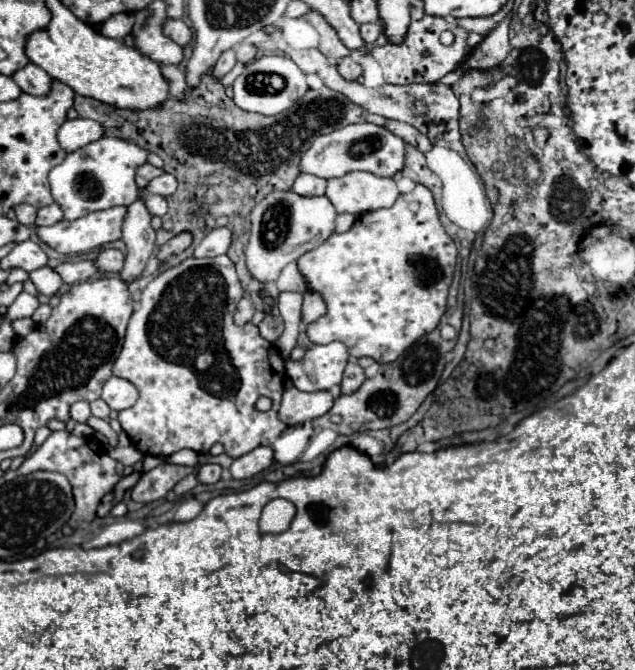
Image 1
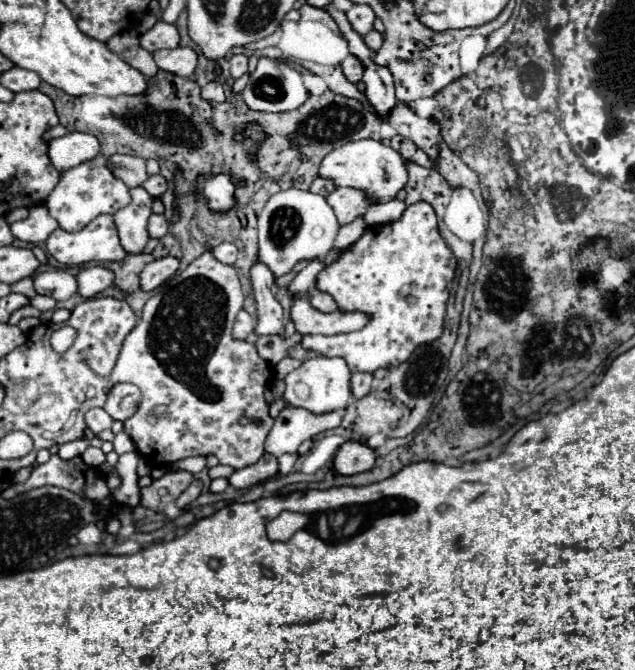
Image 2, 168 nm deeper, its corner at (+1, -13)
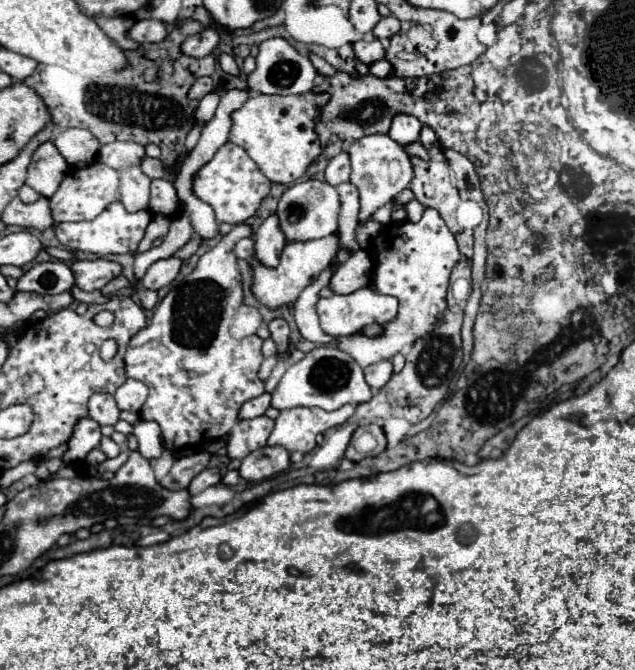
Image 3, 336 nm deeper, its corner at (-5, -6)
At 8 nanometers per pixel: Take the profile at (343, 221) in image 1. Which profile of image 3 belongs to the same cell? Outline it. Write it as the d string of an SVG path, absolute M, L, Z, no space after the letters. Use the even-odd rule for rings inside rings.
M388 134L364 136L362 140L356 140L350 146L348 154L352 164L350 182L360 190L358 218L360 218L360 224L366 224L366 220L370 220L380 206L384 206L394 196L398 196L398 192L408 188L408 184L412 182L412 162L410 162L410 156L404 152L404 148L398 142L394 142Z

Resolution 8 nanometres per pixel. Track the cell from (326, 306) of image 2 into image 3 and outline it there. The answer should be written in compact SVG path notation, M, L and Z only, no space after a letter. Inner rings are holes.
M358 250L344 264L340 264L336 268L328 286L334 294L346 296L346 294L356 292L358 288L362 288L364 284L370 282L370 270L372 270L370 252Z

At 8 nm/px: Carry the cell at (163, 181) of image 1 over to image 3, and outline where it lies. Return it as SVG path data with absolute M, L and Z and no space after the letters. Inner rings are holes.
M144 158L142 164L140 164L142 172L148 176L148 178L164 178L164 168L162 168L162 162L160 160L154 160L154 158Z

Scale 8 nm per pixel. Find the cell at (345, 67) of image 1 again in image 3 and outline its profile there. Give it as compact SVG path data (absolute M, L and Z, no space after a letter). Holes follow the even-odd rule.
M372 40L372 42L354 42L354 58L364 62L364 64L372 64L376 60L382 60L384 58L384 48L378 40Z

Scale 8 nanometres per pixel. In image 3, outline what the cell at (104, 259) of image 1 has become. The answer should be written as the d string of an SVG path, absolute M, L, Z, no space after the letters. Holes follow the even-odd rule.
M82 260L72 264L76 286L84 292L100 290L104 284L108 284L114 276L120 274L120 264L110 260Z

